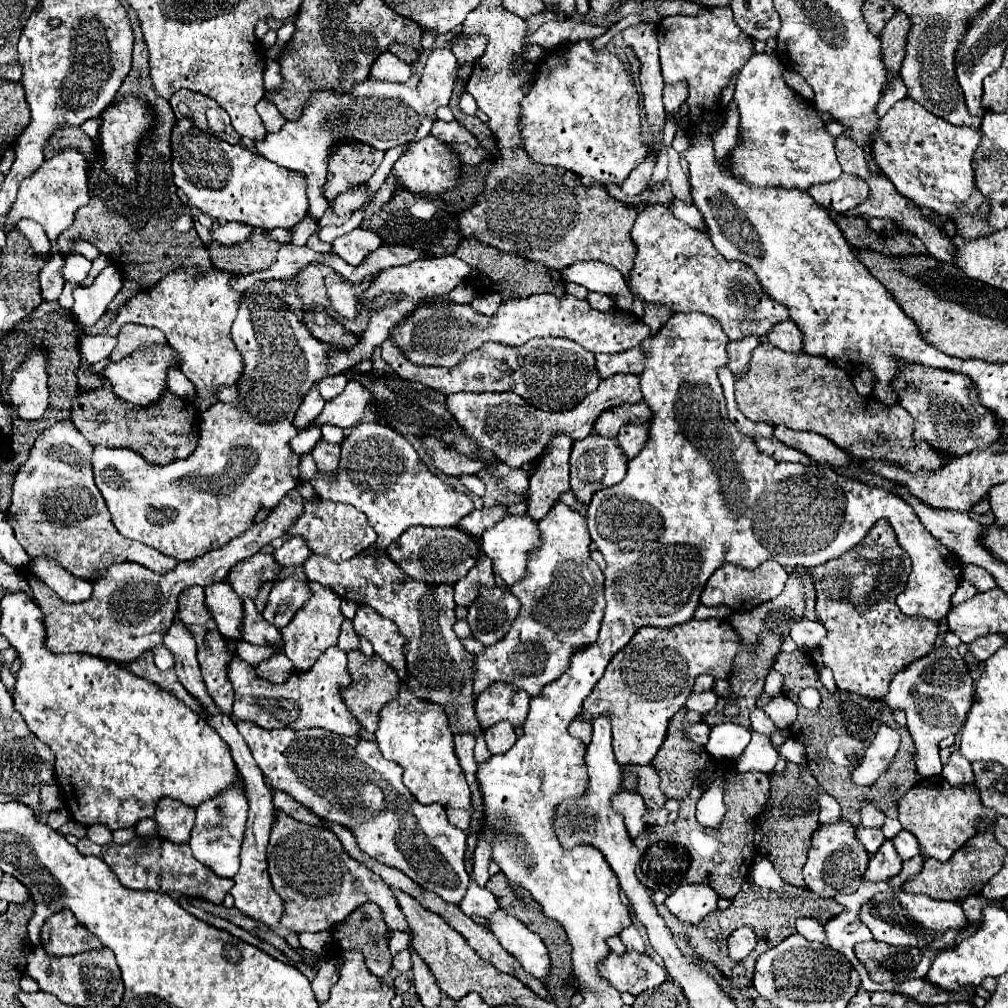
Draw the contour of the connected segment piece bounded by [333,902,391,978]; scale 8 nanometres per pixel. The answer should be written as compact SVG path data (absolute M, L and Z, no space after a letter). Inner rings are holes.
M365 902L337 924L333 940L341 950L361 950L369 972L381 978L391 968L385 932L387 924L381 920L381 910L373 902Z

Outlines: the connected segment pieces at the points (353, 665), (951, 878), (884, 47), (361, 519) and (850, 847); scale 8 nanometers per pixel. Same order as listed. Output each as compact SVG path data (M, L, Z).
M353 650L347 654L349 658L349 672L351 672L351 686L343 690L345 696L345 704L349 708L349 712L353 712L357 716L357 720L361 720L363 728L371 734L375 734L377 730L377 722L379 722L379 710L399 692L399 680L397 674L393 672L393 668L389 668L389 664L385 664L379 656L367 658L361 650Z
M991 830L979 832L969 842L965 842L959 848L959 852L955 852L947 862L937 862L933 858L925 858L921 872L915 874L911 880L907 880L903 890L909 894L927 894L929 898L937 898L937 900L963 902L967 896L979 894L981 888L989 882L989 878L1001 870L1005 854L1007 854L1007 850L1001 848L1001 844L997 844Z
M895 12L893 18L887 22L885 30L881 32L881 54L883 54L883 64L887 68L887 82L883 92L899 76L899 68L905 56L907 32L909 32L909 20L907 16L901 16L901 12Z
M321 500L319 504L305 502L305 512L297 520L295 528L289 530L289 536L299 536L307 542L313 554L329 556L331 560L349 560L361 552L367 552L373 548L377 540L377 532L369 524L367 516L353 508L351 504L335 504L329 500Z
M841 818L841 822L821 826L815 832L813 844L809 848L807 864L803 868L805 884L821 898L833 898L837 894L853 894L863 880L867 862L869 862L869 854L861 848L861 844L857 844L855 828Z

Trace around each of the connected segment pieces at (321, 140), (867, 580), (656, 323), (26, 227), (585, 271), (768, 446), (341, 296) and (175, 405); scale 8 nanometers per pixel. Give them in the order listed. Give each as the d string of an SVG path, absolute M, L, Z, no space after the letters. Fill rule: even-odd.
M437 48L429 54L425 74L415 89L407 88L405 84L387 82L367 78L359 84L353 84L349 90L343 88L313 88L307 104L303 106L301 118L295 122L285 122L281 132L267 134L265 140L257 142L259 154L287 170L303 172L307 178L307 198L309 198L309 214L301 222L291 228L293 246L305 246L311 234L317 230L317 220L329 208L327 200L323 198L323 184L329 172L329 156L333 148L343 142L363 142L379 150L389 150L399 144L409 142L419 122L425 114L435 118L435 110L439 106L449 104L449 96L453 92L453 84L457 80L457 60L449 48ZM317 218L317 220L315 220Z
M885 518L877 520L861 544L839 558L809 568L807 574L811 574L817 592L817 620L827 628L819 650L839 690L881 700L897 672L933 650L937 622L905 616L895 602L897 594L905 590L911 560L897 544L897 536Z
M653 306L645 310L645 316L641 318L653 332L657 332L669 318L673 316L673 312L669 312L669 308L665 306Z
M21 220L21 222L17 224L17 228L25 234L25 238L29 240L33 252L35 252L39 258L47 260L47 258L51 256L51 242L49 242L45 230L41 228L41 224L37 224L37 222L33 222L33 220Z
M577 262L561 271L561 279L564 283L574 282L585 286L589 292L601 292L601 294L617 294L617 306L621 310L629 310L629 292L625 288L625 280L621 272L613 266L601 264L601 262Z
M755 436L753 442L757 444L757 448L765 454L769 454L771 458L779 460L779 462L801 462L801 464L815 464L809 456L805 456L803 452L797 452L795 448L789 448L785 444L781 444L777 438L761 438Z
M331 274L327 280L327 292L333 308L343 316L353 320L357 316L357 304L361 304L361 294L369 288L369 280L363 280L361 284L351 284L343 280L339 274Z
M107 380L103 386L85 390L79 394L79 400L71 402L71 420L77 424L79 432L87 436L91 446L107 446L107 448L129 448L143 456L145 462L165 466L173 460L185 460L197 446L199 440L199 410L193 402L175 396L167 388L161 398L149 408L137 408L133 404L125 404L113 390ZM105 414L107 422L99 422L97 416Z

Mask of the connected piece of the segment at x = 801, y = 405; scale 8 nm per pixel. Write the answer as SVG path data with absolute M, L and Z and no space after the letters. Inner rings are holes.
M763 340L751 356L747 372L737 374L735 380L735 396L739 410L751 420L751 422L767 422L771 426L785 424L791 430L809 430L817 432L825 438L829 438L833 444L843 448L845 452L853 454L859 460L889 460L895 464L905 464L905 468L923 470L923 468L941 468L941 464L949 462L945 458L937 458L937 452L933 452L927 444L921 444L919 448L913 448L913 418L905 408L899 404L893 404L891 408L879 404L873 396L859 396L853 388L851 378L841 370L839 366L831 364L827 359L807 354L789 354L779 348L773 348L767 340Z

